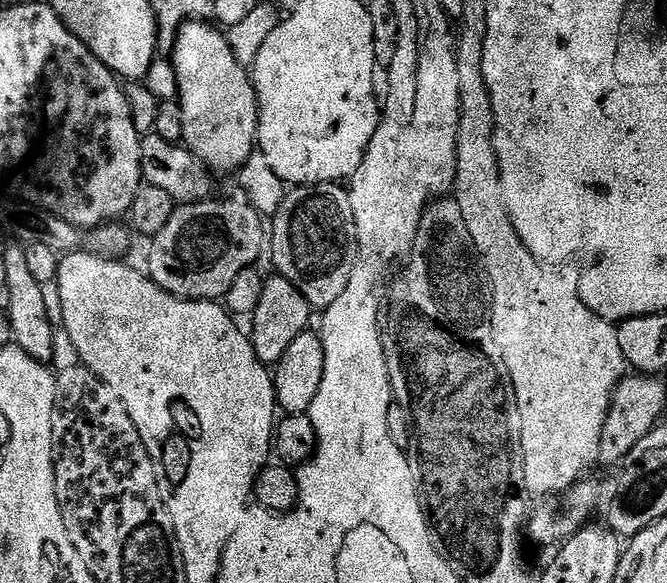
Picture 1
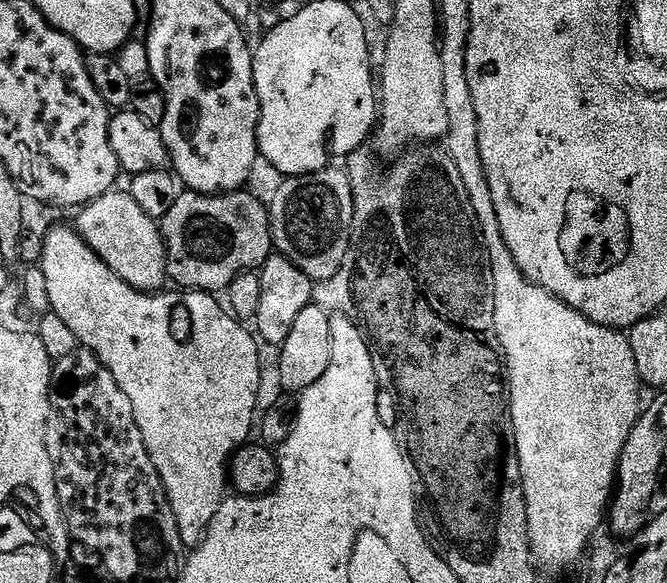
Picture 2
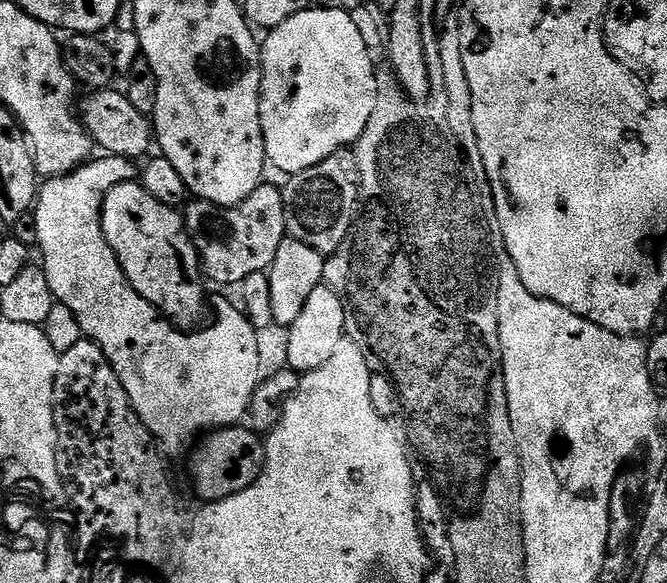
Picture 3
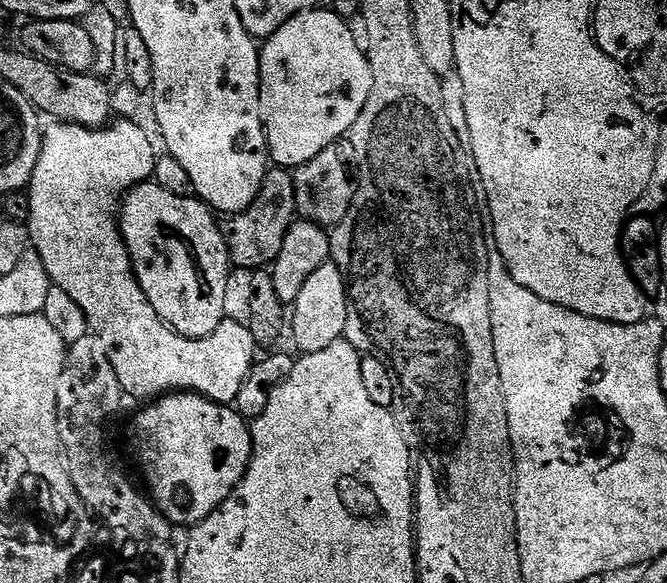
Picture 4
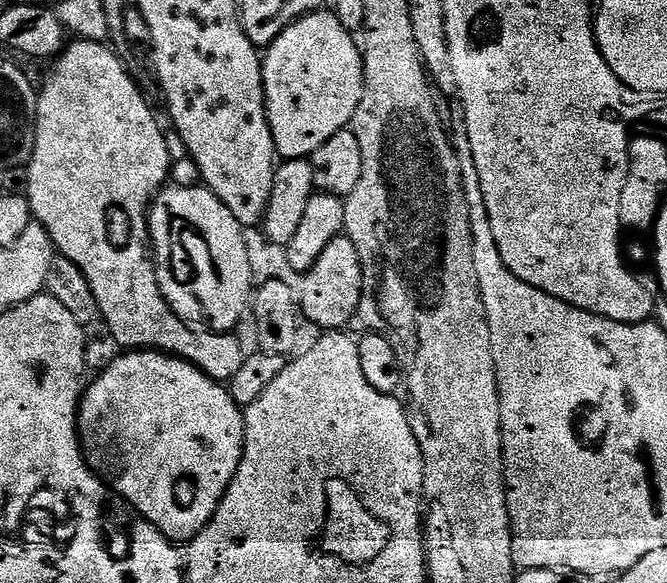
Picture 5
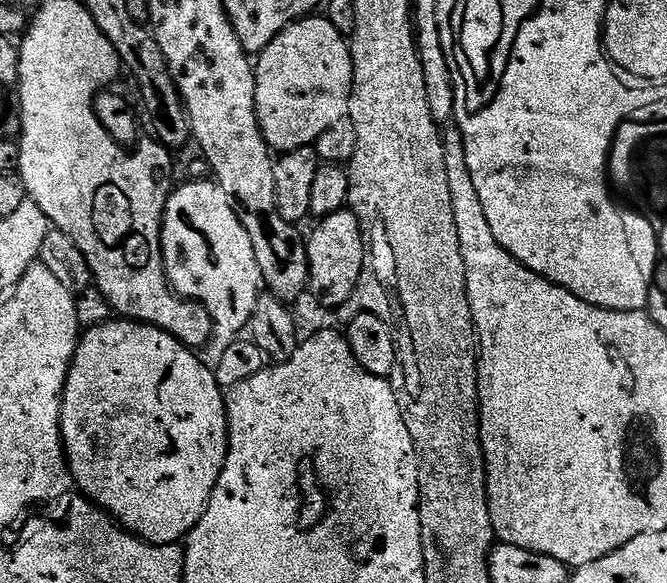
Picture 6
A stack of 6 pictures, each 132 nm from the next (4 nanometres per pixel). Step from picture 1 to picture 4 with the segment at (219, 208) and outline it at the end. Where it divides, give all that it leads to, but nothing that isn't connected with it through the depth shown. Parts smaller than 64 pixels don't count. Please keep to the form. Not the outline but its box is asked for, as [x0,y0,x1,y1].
[223,167,297,270]

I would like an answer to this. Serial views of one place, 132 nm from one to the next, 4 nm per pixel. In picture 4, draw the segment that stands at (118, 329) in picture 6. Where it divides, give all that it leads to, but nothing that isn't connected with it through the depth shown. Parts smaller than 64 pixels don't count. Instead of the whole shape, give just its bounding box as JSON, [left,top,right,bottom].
[136,391,252,526]

